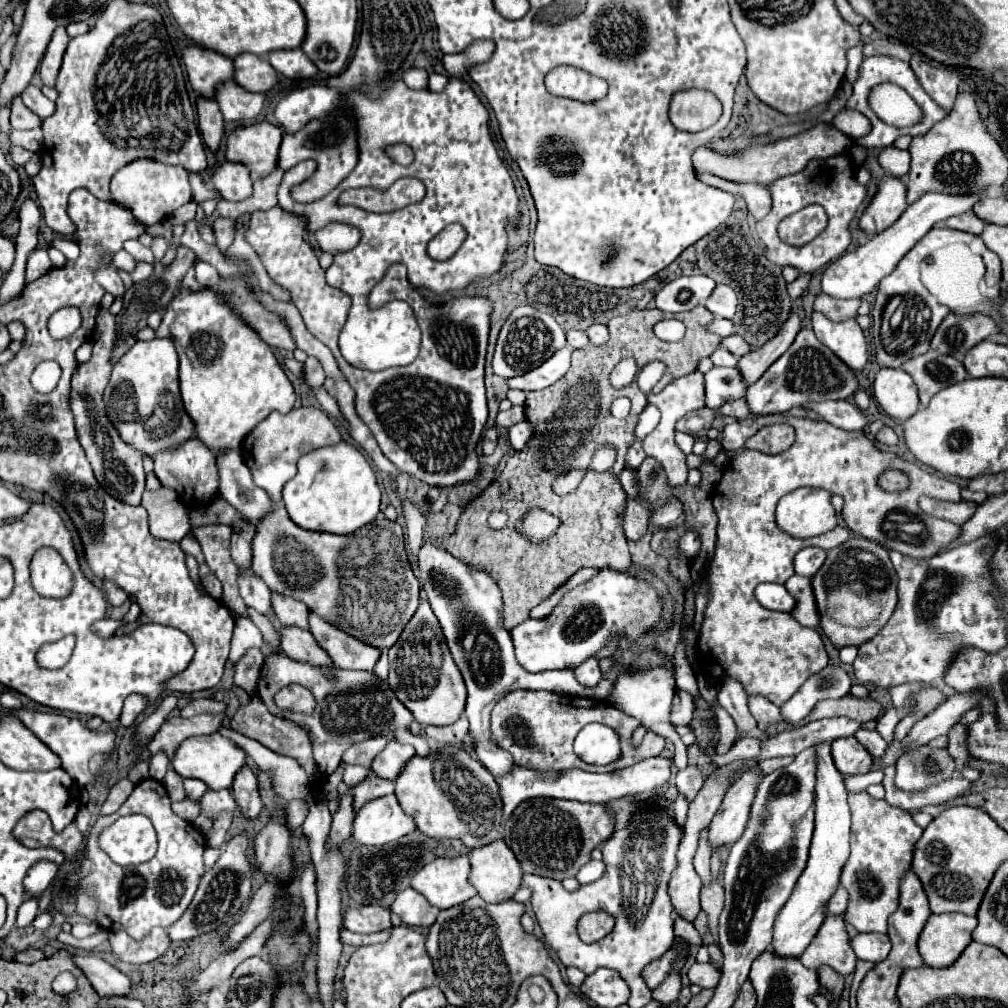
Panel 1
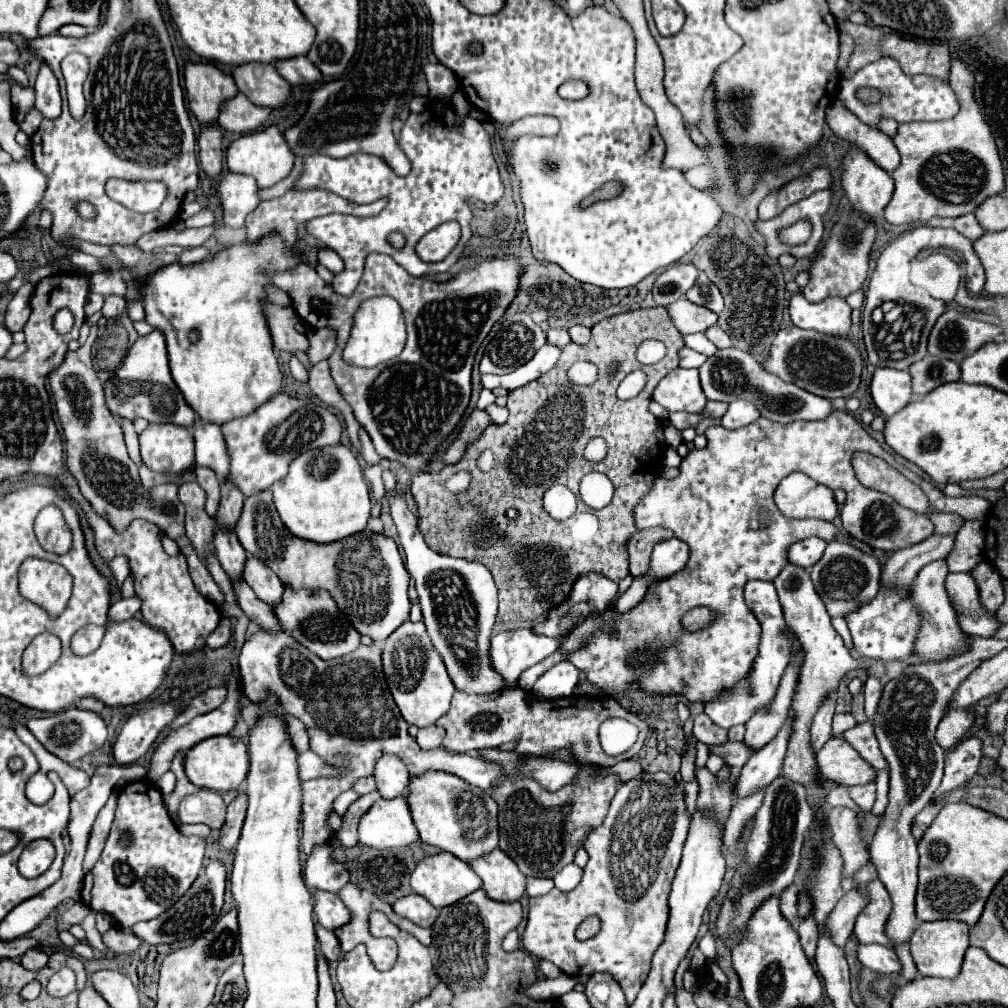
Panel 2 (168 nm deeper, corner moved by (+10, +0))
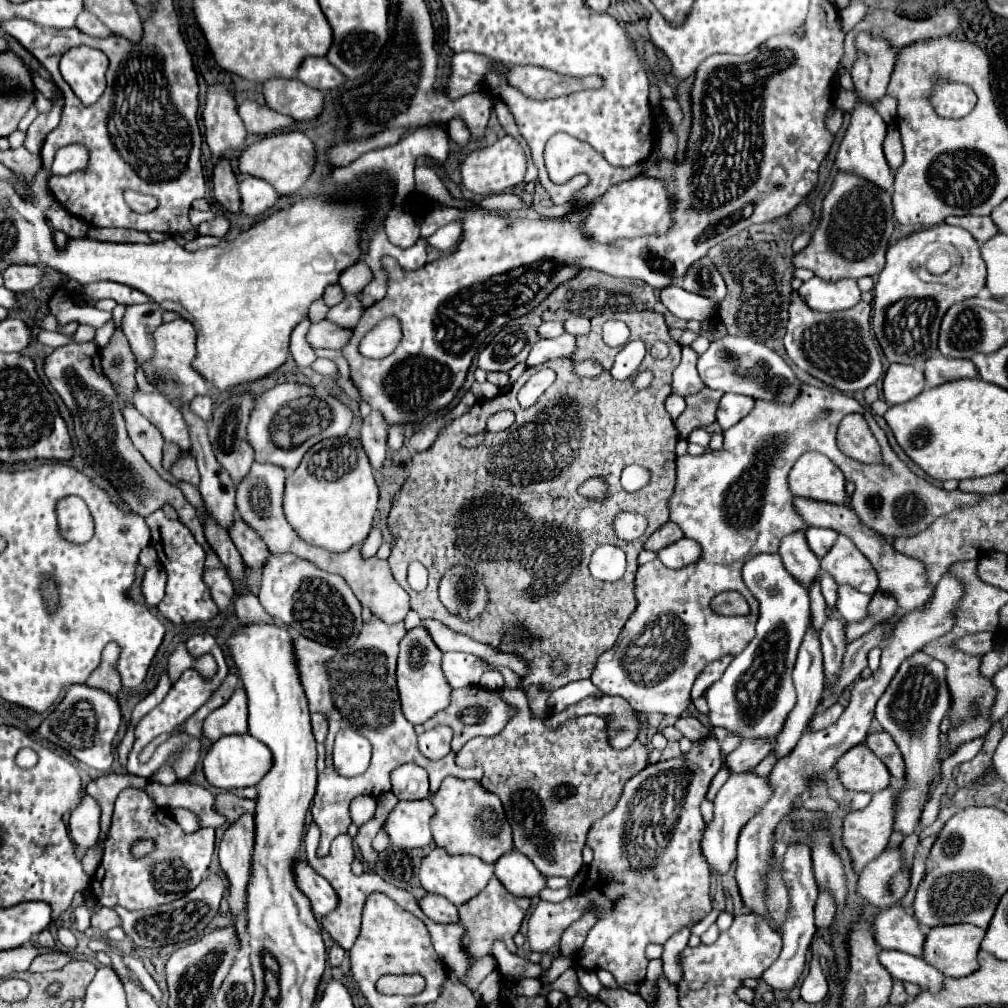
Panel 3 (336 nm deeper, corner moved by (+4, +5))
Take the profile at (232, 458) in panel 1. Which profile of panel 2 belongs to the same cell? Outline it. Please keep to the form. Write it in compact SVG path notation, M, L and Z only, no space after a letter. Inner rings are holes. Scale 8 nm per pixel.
M196 420L196 466L206 466L216 472L218 480L228 480L228 450L224 448L222 430L216 424L204 424Z

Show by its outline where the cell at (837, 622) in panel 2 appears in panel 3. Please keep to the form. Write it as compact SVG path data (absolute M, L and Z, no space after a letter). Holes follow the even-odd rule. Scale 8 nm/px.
M824 573L822 575L822 593L824 593L824 599L826 599L826 603L830 605L830 609L834 609L836 607L836 581L832 579L832 575L828 575L828 573Z

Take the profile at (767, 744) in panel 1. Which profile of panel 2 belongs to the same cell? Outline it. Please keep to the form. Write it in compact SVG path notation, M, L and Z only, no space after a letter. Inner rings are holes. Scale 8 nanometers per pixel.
M728 742L724 746L710 746L710 752L720 754L732 768L740 770L744 762L748 762L748 756L752 756L756 750L748 748L748 744L744 742Z

